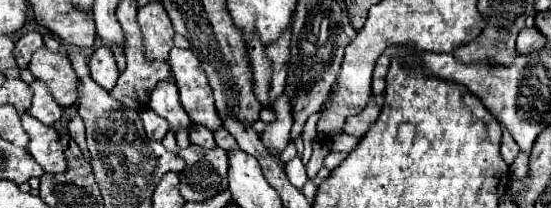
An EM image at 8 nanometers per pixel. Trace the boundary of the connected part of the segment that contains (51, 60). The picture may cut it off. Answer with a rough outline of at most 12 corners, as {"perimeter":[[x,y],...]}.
{"perimeter":[[35,50],[29,70],[59,106],[77,102],[79,78],[65,52]]}

